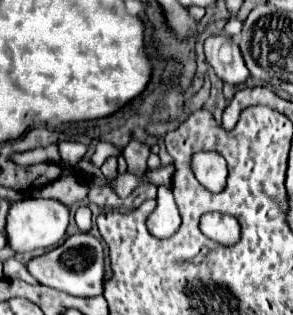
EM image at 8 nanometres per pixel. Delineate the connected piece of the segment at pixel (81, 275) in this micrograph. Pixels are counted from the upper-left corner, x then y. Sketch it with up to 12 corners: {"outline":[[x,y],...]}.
{"outline":[[85,232],[27,264],[71,296],[103,294],[105,254]]}

